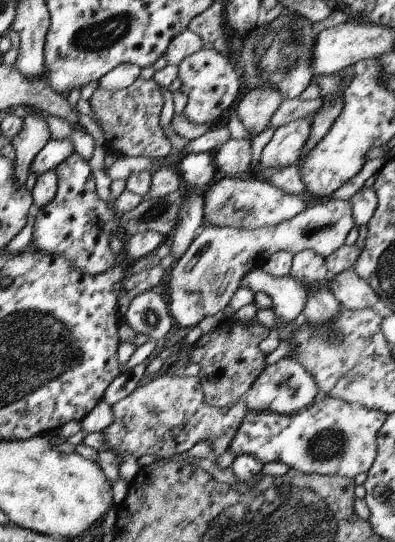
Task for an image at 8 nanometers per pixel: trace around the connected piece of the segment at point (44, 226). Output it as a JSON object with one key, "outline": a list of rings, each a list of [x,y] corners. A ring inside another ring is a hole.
{"outline":[[[71,153],[53,171],[57,173],[57,193],[53,201],[35,215],[33,239],[29,245],[41,253],[69,259],[85,275],[99,275],[111,269],[117,261],[117,255],[109,251],[109,237],[115,235],[123,239],[123,235],[117,213],[95,193],[87,161],[79,153]]]}

